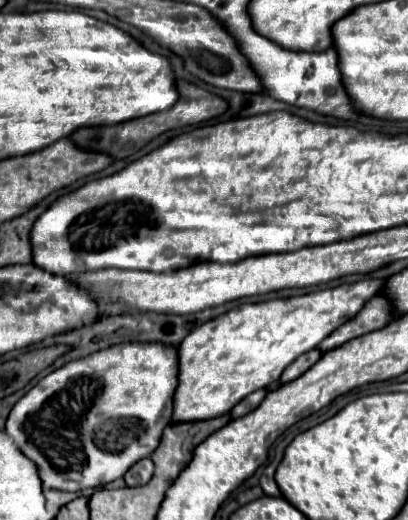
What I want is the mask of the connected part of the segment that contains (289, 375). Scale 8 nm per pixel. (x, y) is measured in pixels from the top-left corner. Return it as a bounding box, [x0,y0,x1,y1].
[280,350,322,384]

